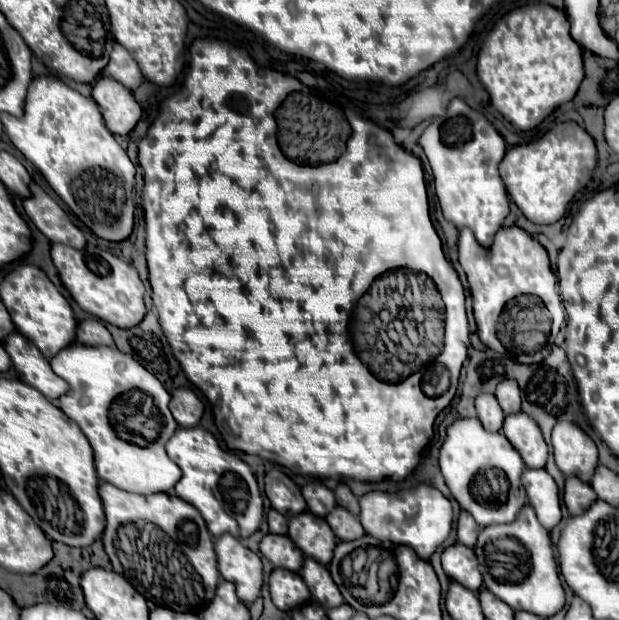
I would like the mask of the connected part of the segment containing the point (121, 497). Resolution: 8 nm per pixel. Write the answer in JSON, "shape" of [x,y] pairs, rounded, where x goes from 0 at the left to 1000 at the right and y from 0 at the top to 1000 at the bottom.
{"shape":[[[162,779],[158,782],[162,792],[162,805],[168,811],[168,824],[171,824],[171,853],[168,853],[163,873],[171,885],[184,885],[184,860],[191,853],[191,847],[210,844],[210,840],[242,840],[249,847],[255,847],[262,856],[268,856],[300,892],[300,898],[307,898],[307,908],[313,911],[317,924],[326,931],[326,944],[333,950],[330,956],[330,973],[339,973],[349,960],[349,947],[355,937],[355,924],[352,924],[352,908],[349,908],[349,892],[346,892],[346,873],[342,863],[326,837],[326,831],[320,827],[320,821],[313,821],[307,811],[294,808],[291,802],[278,798],[278,795],[246,795],[246,798],[220,798],[220,795],[207,795],[197,792],[178,779]]]}

